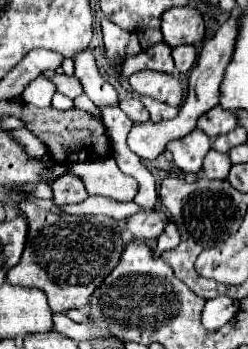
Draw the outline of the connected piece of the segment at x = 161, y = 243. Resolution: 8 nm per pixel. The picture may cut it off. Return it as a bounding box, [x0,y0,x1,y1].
[155,222,180,256]

